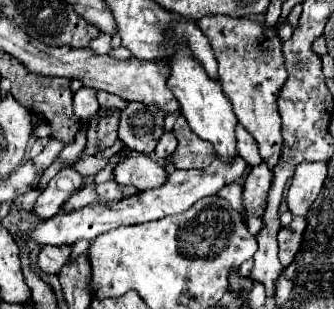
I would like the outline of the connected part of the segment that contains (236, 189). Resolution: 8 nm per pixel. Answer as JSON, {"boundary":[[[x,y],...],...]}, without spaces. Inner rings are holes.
{"boundary":[[[233,182],[225,187],[223,187],[218,193],[217,196],[225,198],[231,204],[232,208],[239,211],[242,215],[245,215],[243,206],[242,206],[242,192],[243,186]]]}

